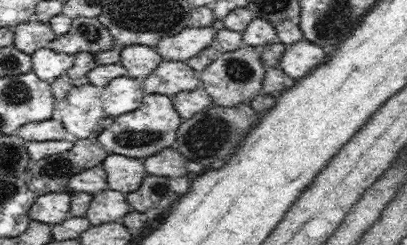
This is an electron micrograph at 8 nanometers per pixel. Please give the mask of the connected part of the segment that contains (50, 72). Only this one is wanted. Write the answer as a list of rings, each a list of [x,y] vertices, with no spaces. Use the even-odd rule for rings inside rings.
[[[50,47],[38,48],[32,54],[32,71],[51,84],[74,63],[74,55],[55,52]]]

